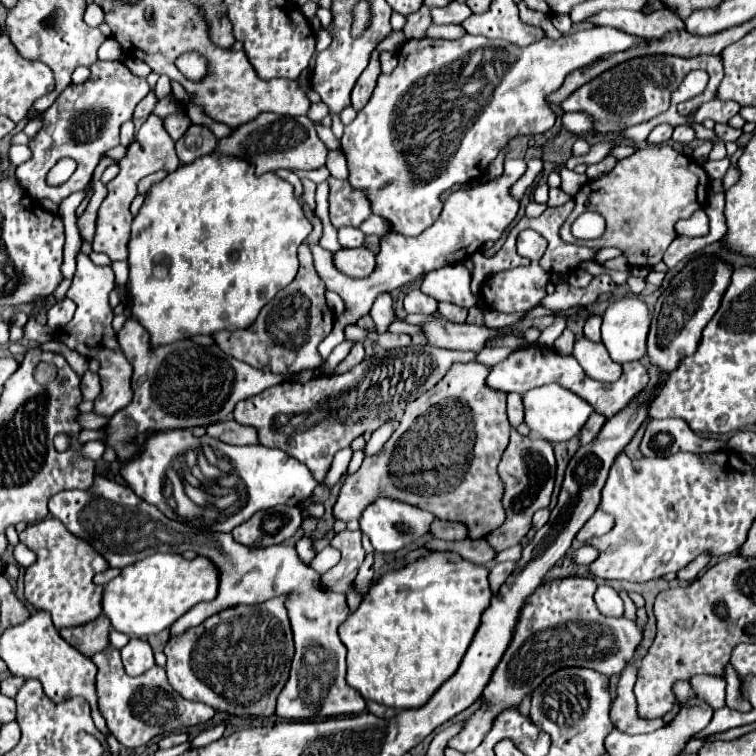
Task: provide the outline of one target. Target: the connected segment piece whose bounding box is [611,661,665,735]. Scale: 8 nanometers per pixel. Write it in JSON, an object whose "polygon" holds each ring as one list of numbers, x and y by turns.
{"polygon":[[631,661,619,677,617,697,611,703,611,721,617,729,621,729,627,735,651,733,665,725,665,721,647,721,637,717,637,701,633,695,635,681,637,681,637,663]]}

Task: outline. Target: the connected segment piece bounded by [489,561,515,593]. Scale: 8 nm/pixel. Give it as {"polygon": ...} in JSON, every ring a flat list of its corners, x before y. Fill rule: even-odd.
{"polygon":[[505,561,505,563,497,563,491,571,489,571,489,581,491,581,491,589,493,593,497,593,497,589,503,585,503,581,507,579,507,575,515,569,515,563]]}

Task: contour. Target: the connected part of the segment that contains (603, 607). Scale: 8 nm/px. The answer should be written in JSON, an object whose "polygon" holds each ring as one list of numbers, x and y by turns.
{"polygon":[[599,585,597,593,595,593,595,603,599,607,599,611,607,617,623,617,625,607,623,607,623,599,619,597,619,593,609,587,609,585]]}

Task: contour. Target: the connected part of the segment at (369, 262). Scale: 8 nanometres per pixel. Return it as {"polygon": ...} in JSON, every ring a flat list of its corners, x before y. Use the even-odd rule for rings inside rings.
{"polygon":[[357,247,357,249,341,249,335,255,335,265,347,273,349,277,369,277,377,269,375,253,369,247]]}

